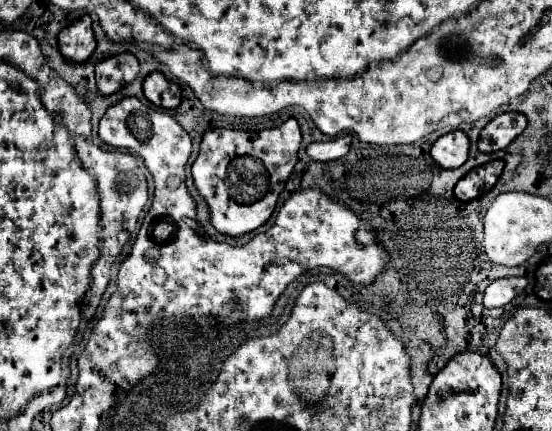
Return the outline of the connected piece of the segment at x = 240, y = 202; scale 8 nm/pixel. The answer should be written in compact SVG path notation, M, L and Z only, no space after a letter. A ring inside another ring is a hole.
M294 117L284 121L280 127L264 129L264 131L256 131L256 133L224 129L224 127L208 129L202 137L200 153L198 153L196 161L192 163L192 177L194 177L194 183L200 191L200 195L210 205L212 225L220 233L226 233L232 237L238 237L238 235L244 235L248 231L262 227L274 213L278 197L286 185L286 179L298 161L298 147L300 147L300 127Z

